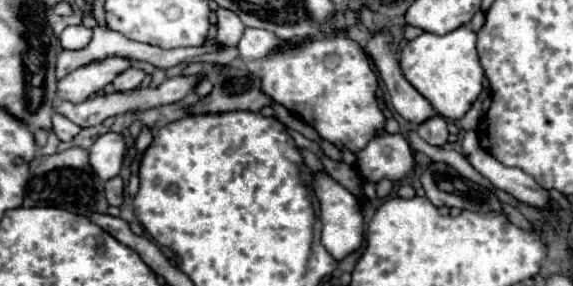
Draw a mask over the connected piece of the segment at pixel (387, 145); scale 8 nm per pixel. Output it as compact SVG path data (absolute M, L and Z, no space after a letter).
M401 133L375 135L357 153L357 173L371 183L381 179L401 181L415 167L415 153Z

